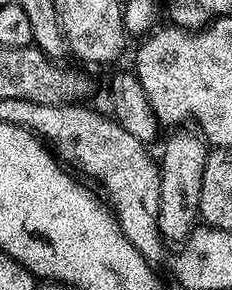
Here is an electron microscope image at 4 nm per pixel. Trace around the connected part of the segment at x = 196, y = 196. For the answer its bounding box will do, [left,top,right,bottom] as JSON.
[156,131,210,241]

